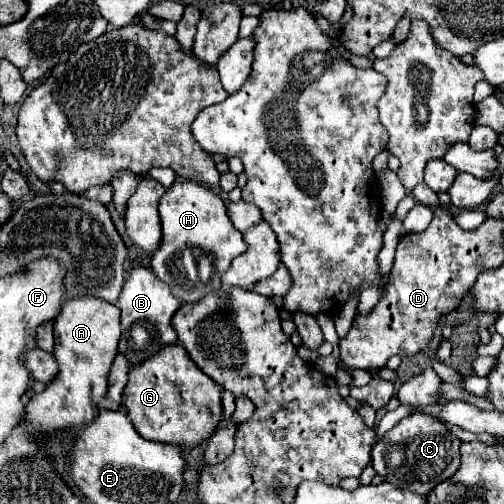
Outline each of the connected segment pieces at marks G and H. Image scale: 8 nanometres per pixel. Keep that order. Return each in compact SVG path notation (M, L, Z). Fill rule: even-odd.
M179 344L161 348L129 370L121 404L143 438L181 448L207 442L221 420L221 388L191 362Z
M177 180L167 188L159 200L159 216L163 236L159 248L151 254L149 266L153 274L171 288L175 298L183 302L199 302L199 298L205 298L219 288L221 276L231 266L233 258L247 250L247 244L227 218L223 200L209 188L191 180Z

